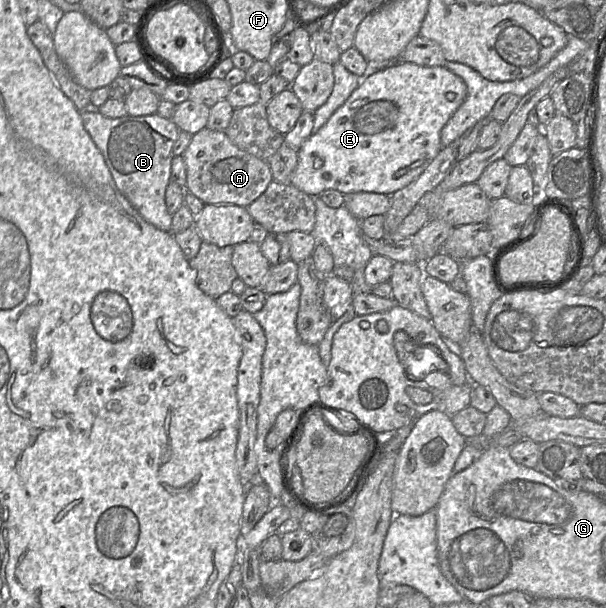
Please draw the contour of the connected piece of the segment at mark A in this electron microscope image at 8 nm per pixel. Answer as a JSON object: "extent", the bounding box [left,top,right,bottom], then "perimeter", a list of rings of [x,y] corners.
{"extent":[181,127,273,206],"perimeter":[[[208,127],[192,135],[190,144],[181,155],[186,164],[186,191],[204,204],[234,204],[249,206],[273,180],[267,161],[239,149],[228,138],[225,131]]]}

